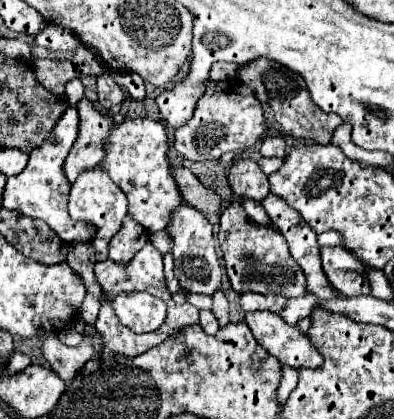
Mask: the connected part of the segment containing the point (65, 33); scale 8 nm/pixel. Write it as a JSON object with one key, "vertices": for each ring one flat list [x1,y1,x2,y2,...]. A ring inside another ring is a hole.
{"vertices":[[48,23,38,35,36,35,36,43,46,47,46,49,52,49,52,51,62,51,66,55,74,53,80,39,66,27,60,27,60,25,52,25]]}

